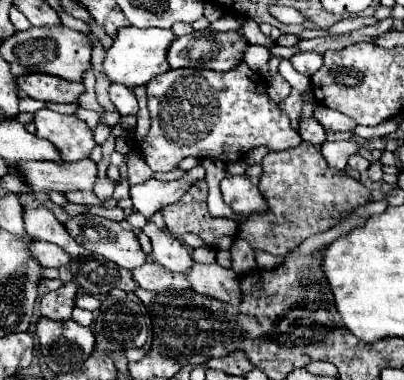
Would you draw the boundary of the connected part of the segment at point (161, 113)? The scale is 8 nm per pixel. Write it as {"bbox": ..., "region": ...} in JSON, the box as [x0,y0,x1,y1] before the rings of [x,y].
{"bbox":[142,61,302,173],"region":[[[244,61],[226,71],[208,71],[208,69],[170,69],[162,73],[162,77],[154,77],[154,81],[146,83],[148,89],[148,107],[150,107],[150,129],[142,139],[142,157],[150,165],[152,171],[168,173],[180,165],[186,157],[214,157],[224,163],[244,159],[254,147],[268,147],[272,151],[286,151],[298,147],[302,137],[296,129],[292,129],[286,113],[274,105],[264,91],[264,77],[252,71]]]}

